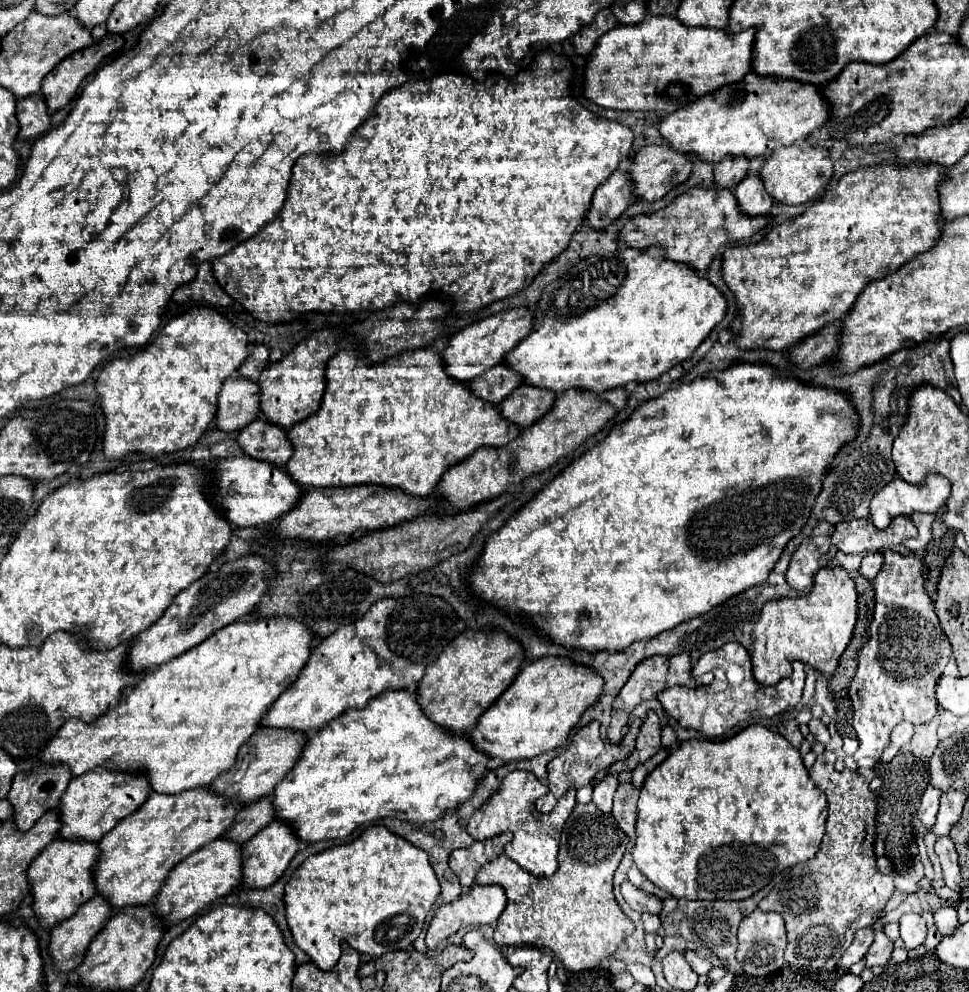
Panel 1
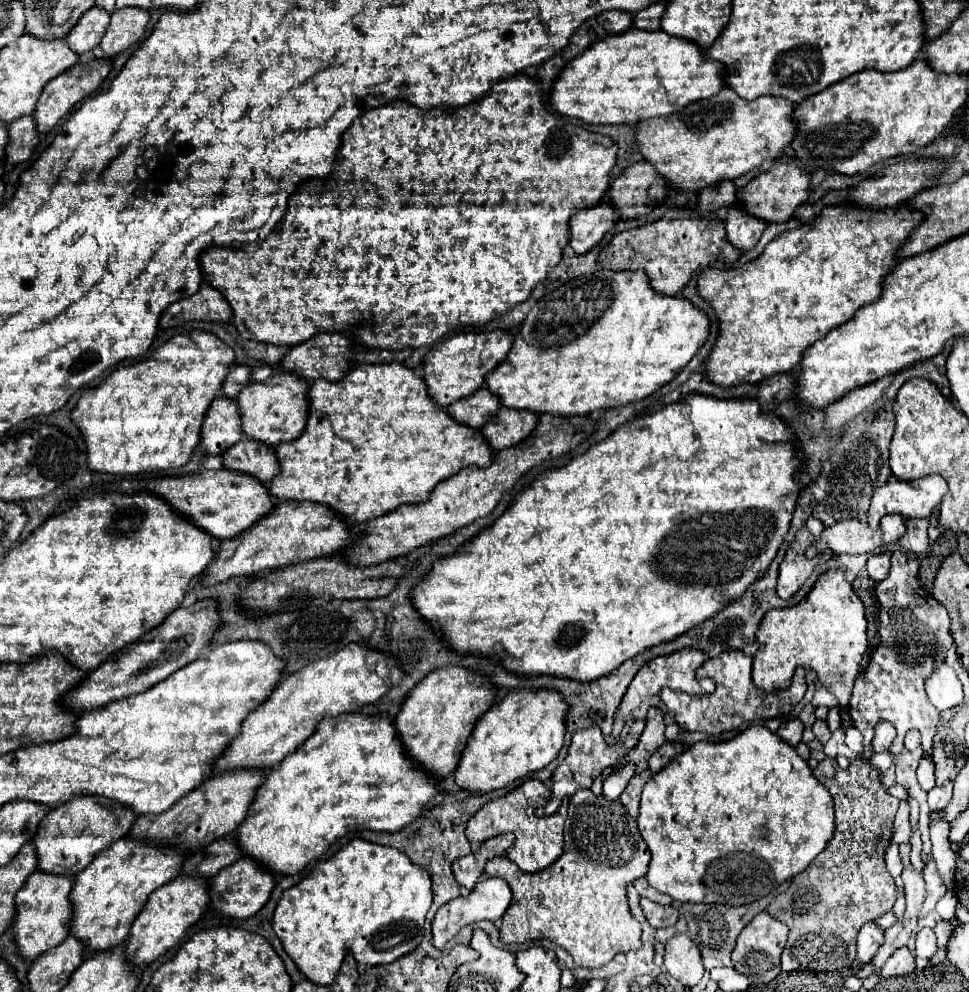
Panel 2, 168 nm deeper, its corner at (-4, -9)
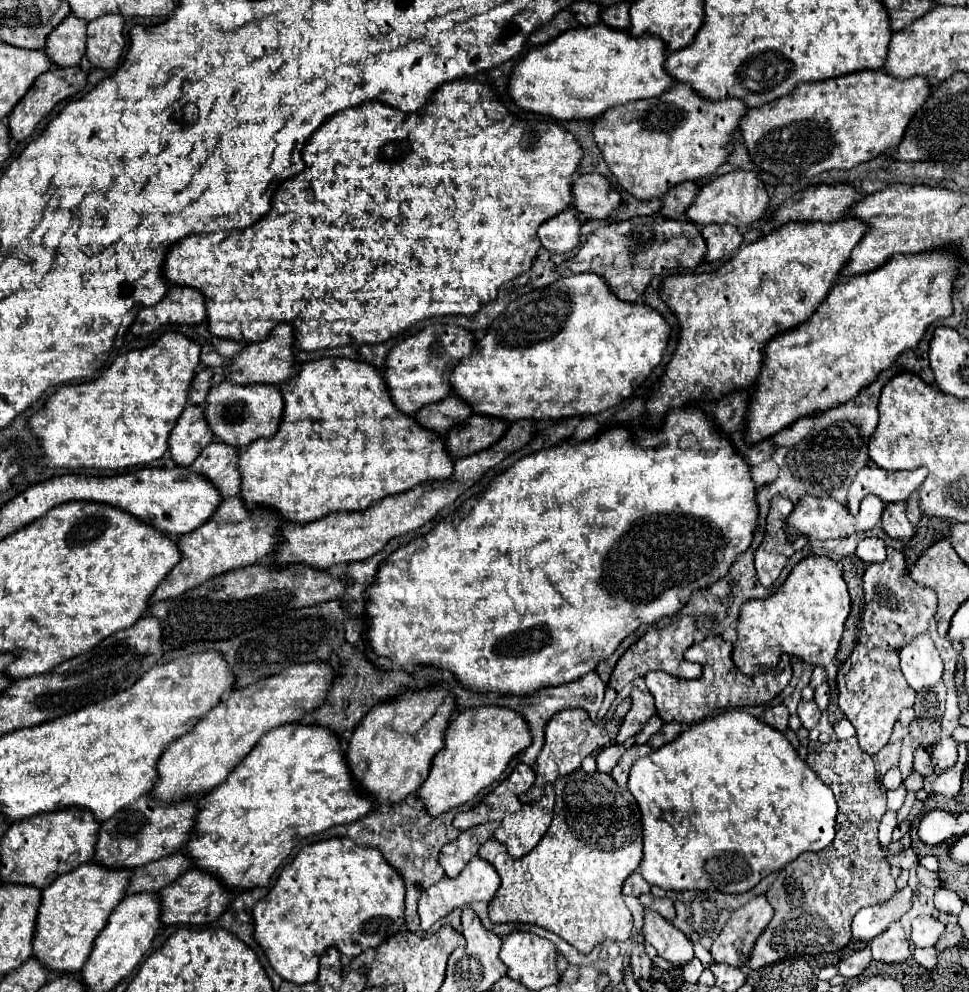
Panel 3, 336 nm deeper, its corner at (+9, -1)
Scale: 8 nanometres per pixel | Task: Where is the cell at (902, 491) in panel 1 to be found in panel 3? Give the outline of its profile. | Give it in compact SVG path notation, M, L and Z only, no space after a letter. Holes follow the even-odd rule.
M869 464L865 470L859 470L855 480L851 482L847 508L851 514L859 514L859 504L869 494L879 496L885 504L905 502L911 492L921 488L925 478L927 478L925 468L917 468L909 472L889 472L875 464Z

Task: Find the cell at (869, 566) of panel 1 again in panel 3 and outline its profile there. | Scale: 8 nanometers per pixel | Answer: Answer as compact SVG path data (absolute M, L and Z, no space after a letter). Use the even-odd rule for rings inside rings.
M863 538L857 546L857 556L871 564L871 562L885 562L885 542L881 538Z

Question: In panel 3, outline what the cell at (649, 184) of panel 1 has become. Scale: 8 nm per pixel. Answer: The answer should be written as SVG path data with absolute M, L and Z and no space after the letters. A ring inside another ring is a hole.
M581 174L573 182L575 210L587 218L609 218L619 208L619 190L603 174Z

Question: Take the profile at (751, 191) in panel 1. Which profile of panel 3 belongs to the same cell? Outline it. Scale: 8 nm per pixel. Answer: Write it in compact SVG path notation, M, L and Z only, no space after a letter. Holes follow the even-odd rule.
M707 224L701 230L703 230L701 234L707 242L705 260L709 260L709 262L719 260L727 254L733 254L743 240L741 232L729 224Z

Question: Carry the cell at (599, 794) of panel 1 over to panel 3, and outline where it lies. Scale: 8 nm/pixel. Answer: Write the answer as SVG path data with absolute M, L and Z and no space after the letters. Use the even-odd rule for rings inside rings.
M613 744L613 746L609 746L609 748L605 748L605 750L601 750L599 754L597 754L597 772L601 772L601 774L611 774L611 770L613 770L613 766L617 764L617 760L625 754L625 744Z

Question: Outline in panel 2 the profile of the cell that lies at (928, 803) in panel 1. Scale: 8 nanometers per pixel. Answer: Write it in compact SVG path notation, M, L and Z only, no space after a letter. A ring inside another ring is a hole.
M948 780L944 786L940 788L932 788L928 792L928 804L930 804L930 810L942 810L948 806L950 798L952 798L952 782Z

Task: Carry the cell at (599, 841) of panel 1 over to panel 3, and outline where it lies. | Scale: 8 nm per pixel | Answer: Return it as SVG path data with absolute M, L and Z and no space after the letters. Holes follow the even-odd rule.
M575 770L573 774L559 778L555 782L555 794L557 804L553 822L541 842L527 856L519 860L509 858L505 846L497 840L489 840L481 846L479 858L493 864L501 876L501 886L489 904L489 920L493 924L537 924L555 932L583 954L589 954L607 938L613 942L629 940L633 918L623 902L621 886L625 878L637 870L643 856L641 814L637 802L631 798L629 790L615 786L609 774L585 774L583 770Z

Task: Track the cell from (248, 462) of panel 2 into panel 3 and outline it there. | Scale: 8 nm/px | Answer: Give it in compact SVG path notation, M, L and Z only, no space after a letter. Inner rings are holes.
M213 440L189 466L199 474L209 476L209 480L219 488L221 496L237 496L241 490L241 472L239 472L239 448L225 444L223 440Z

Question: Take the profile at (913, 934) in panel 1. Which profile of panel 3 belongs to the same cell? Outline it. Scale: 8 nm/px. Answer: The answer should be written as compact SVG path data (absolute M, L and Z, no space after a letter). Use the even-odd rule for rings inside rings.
M931 916L917 918L917 920L913 920L911 942L919 948L931 948L931 946L935 946L935 942L943 930L945 930L945 926Z

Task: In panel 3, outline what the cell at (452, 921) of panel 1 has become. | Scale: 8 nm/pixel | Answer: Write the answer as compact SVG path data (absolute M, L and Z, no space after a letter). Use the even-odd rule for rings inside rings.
M479 856L473 858L469 862L469 866L465 866L465 870L457 876L457 878L443 878L441 882L437 882L435 886L431 886L429 890L425 890L419 898L419 918L421 918L421 930L427 932L437 920L445 918L449 912L453 912L455 908L467 906L471 902L491 902L491 898L495 896L497 888L499 888L499 874L495 872L495 868L481 860Z

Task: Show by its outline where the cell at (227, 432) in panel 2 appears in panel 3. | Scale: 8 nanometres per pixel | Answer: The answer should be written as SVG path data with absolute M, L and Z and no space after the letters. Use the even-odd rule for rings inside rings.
M189 404L177 420L177 426L169 438L171 456L177 464L189 466L197 454L201 454L201 450L213 442L213 438L213 430L205 420L205 408Z

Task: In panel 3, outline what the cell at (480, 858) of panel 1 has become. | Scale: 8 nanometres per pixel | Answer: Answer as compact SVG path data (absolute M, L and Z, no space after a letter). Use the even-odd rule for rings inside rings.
M497 822L481 824L481 826L475 826L475 828L469 828L465 832L461 832L455 842L445 844L441 854L439 854L439 864L445 870L445 874L449 878L457 878L461 874L461 870L465 868L465 864L473 856L477 856L479 848L487 840L493 838L495 830L497 830Z

